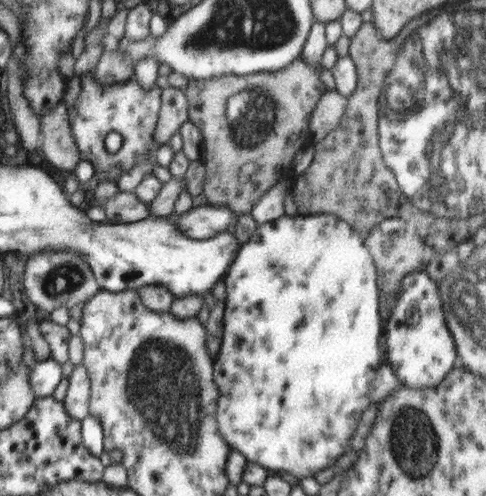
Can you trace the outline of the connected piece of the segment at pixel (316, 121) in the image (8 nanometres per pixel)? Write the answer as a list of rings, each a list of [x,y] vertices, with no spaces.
[[[326,90],[325,94],[318,98],[309,120],[309,132],[315,143],[337,128],[344,116],[348,99],[335,90]]]

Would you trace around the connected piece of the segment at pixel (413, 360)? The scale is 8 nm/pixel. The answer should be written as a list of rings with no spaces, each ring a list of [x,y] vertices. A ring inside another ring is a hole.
[[[413,271],[401,277],[399,292],[393,301],[393,309],[387,317],[385,338],[386,362],[401,381],[401,386],[406,389],[430,390],[452,372],[451,368],[454,368],[453,360],[455,360],[455,340],[444,318],[444,306],[440,295],[437,294],[437,284],[424,271]]]

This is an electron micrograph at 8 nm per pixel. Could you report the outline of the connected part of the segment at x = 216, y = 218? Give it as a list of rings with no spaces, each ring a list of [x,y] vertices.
[[[215,204],[191,207],[183,214],[171,214],[177,229],[192,239],[206,239],[223,233],[229,224],[234,224],[237,214],[230,207]]]

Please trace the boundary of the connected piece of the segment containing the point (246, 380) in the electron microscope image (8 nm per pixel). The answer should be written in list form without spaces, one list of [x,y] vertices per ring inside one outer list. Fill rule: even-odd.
[[[320,213],[317,215],[304,215],[304,216],[289,216],[283,215],[275,220],[258,224],[249,237],[249,240],[245,244],[240,246],[241,254],[236,254],[237,262],[233,263],[233,270],[229,270],[229,274],[223,276],[225,285],[225,300],[224,311],[222,314],[222,335],[221,344],[219,345],[219,352],[215,355],[213,361],[213,374],[217,374],[217,386],[221,386],[221,410],[217,411],[217,422],[221,422],[221,434],[225,434],[225,442],[229,442],[229,446],[233,447],[233,450],[239,452],[244,459],[249,462],[253,462],[262,466],[267,471],[287,472],[291,476],[295,476],[298,480],[302,478],[309,478],[323,470],[323,468],[333,467],[335,460],[339,456],[343,456],[349,448],[351,448],[351,438],[353,438],[353,432],[355,427],[359,424],[359,418],[363,414],[363,410],[369,406],[369,390],[371,390],[371,380],[375,378],[375,368],[379,366],[379,356],[381,356],[381,348],[379,348],[379,336],[381,336],[381,314],[377,312],[377,288],[375,288],[375,268],[373,268],[373,262],[371,262],[371,256],[367,252],[367,248],[363,246],[363,240],[359,238],[359,232],[355,232],[355,228],[351,230],[343,219],[337,218],[336,215],[325,215]]]

